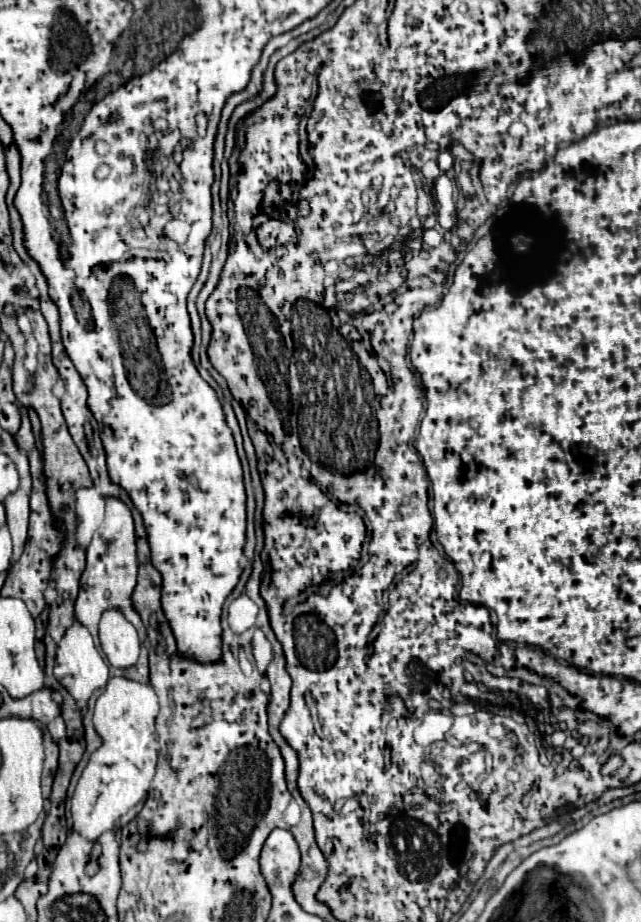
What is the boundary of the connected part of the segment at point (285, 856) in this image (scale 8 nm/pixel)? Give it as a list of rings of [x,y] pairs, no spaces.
[[[275,828],[261,850],[261,874],[271,894],[293,894],[291,886],[299,872],[301,854],[289,830]]]

